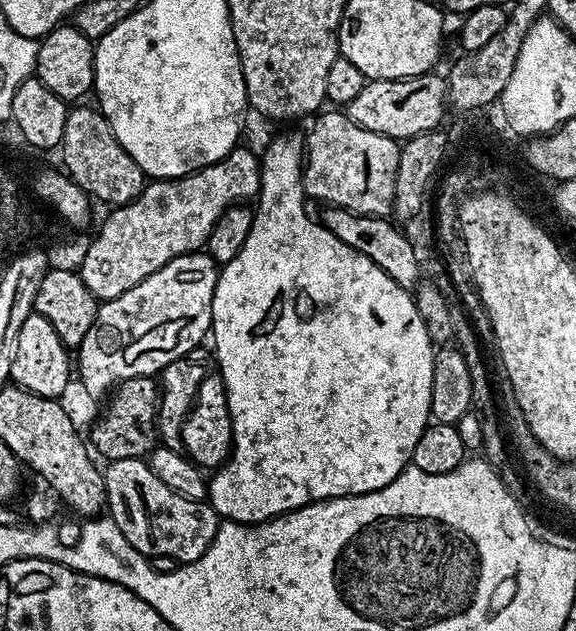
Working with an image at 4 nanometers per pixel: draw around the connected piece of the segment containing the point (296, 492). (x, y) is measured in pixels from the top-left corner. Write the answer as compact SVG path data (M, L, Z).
M265 164L260 167L259 182L259 207L254 207L249 236L241 252L237 252L233 260L222 263L219 271L209 331L210 337L215 337L213 358L218 373L225 380L233 424L231 456L209 478L209 504L218 512L220 519L248 524L266 522L279 514L287 514L299 506L310 506L313 502L323 502L326 498L368 494L397 480L399 473L407 469L413 448L417 448L417 440L421 440L432 421L431 389L436 351L429 332L425 332L425 320L421 320L421 312L417 312L412 291L396 284L382 268L369 260L369 256L349 248L349 244L333 236L322 221L315 219L314 222L303 207L305 191L298 177L275 178L271 182L271 170Z

